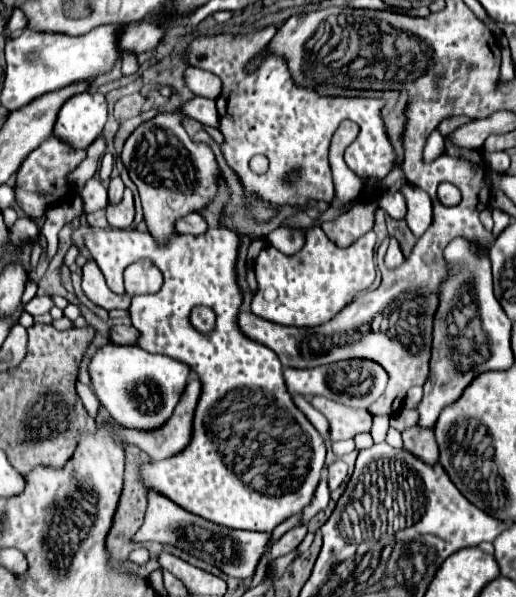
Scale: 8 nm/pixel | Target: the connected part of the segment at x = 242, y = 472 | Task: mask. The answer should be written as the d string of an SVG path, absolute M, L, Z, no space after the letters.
M225 226L209 228L205 234L199 236L177 234L177 238L169 238L169 242L161 246L149 232L129 228L125 230L105 228L89 232L83 240L85 248L91 252L93 260L97 262L99 270L107 280L107 286L113 292L125 292L123 272L129 264L141 258L151 260L161 270L165 278L163 288L151 296L135 296L129 306L131 322L139 332L137 344L147 352L167 354L187 364L199 376L201 382L201 398L197 402L197 410L193 416L191 444L185 446L185 450L181 450L181 454L175 454L173 458L141 464L139 476L145 490L157 490L159 494L165 494L165 498L169 498L171 502L175 502L177 506L185 508L191 514L239 530L273 532L273 528L279 526L283 520L287 520L293 514L299 514L311 502L315 488L319 484L321 470L325 464L325 442L321 434L313 428L313 424L305 418L305 414L291 400L287 386L283 382L283 366L275 352L247 338L237 324L237 314L243 302L243 292L237 284L235 272L237 254L241 246L237 232Z

